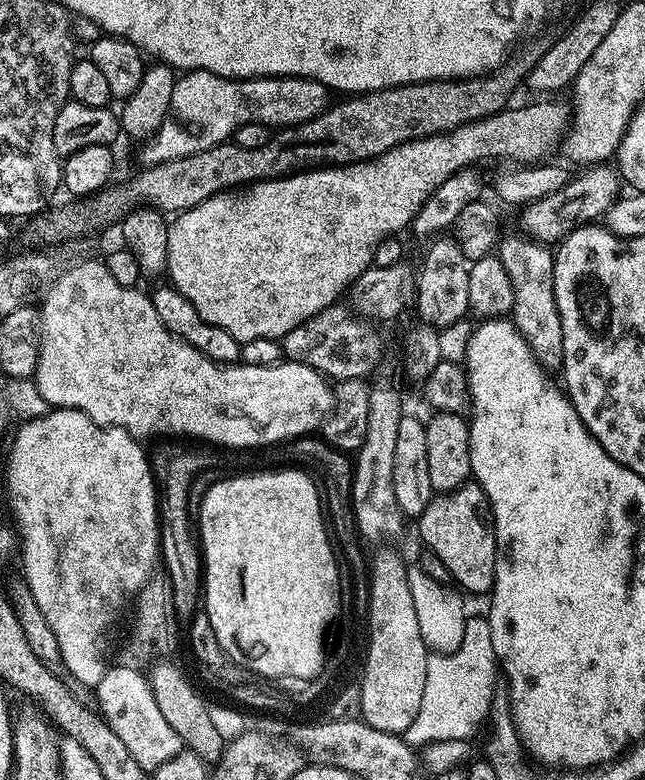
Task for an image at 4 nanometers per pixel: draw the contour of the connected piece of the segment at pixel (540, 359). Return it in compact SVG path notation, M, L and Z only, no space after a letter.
M505 235L498 244L498 255L506 274L510 274L510 286L514 290L514 306L510 319L528 344L537 363L545 370L559 369L564 362L562 318L558 314L558 302L554 294L554 252L523 235Z

